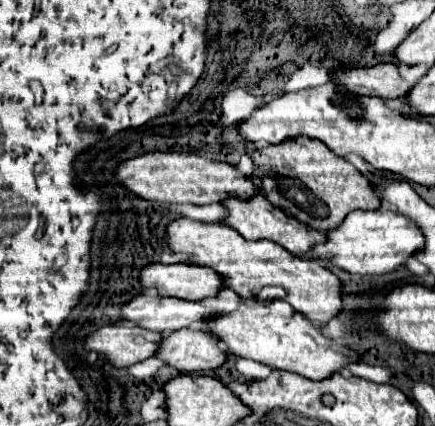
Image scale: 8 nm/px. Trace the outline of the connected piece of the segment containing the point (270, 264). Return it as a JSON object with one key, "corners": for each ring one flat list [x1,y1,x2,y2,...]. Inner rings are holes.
{"corners":[[180,218,168,226,166,242,174,252,190,252,198,266,218,270,218,274,226,278,226,286,242,298,256,298,264,286,282,286,288,292,284,300,318,326,328,324,344,308,342,282,330,270,322,268,314,260,302,260,270,240,250,242,244,240,230,226,204,224,190,218]]}

